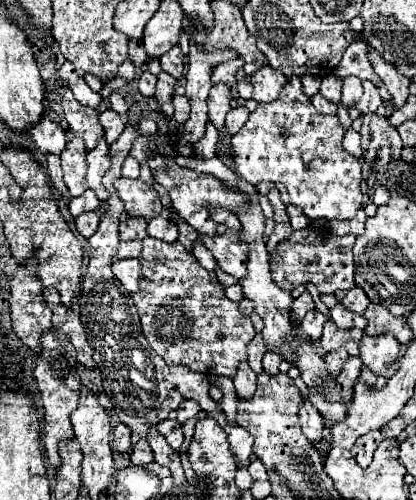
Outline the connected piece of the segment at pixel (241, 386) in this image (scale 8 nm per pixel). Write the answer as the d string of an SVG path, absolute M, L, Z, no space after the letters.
M241 362L241 366L237 366L237 374L233 378L237 396L239 398L251 398L255 388L257 388L255 380L257 380L257 374L251 370L251 366L247 362Z

